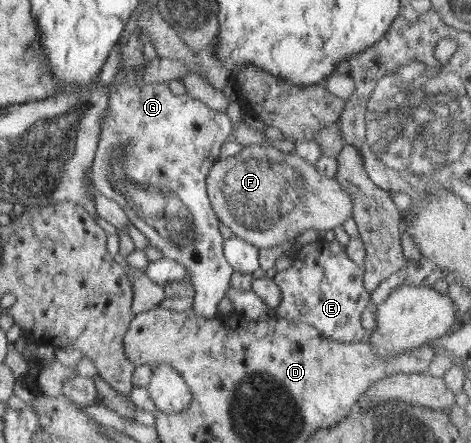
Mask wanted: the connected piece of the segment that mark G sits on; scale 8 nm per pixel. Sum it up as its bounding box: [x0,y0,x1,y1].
[91,29,234,318]

